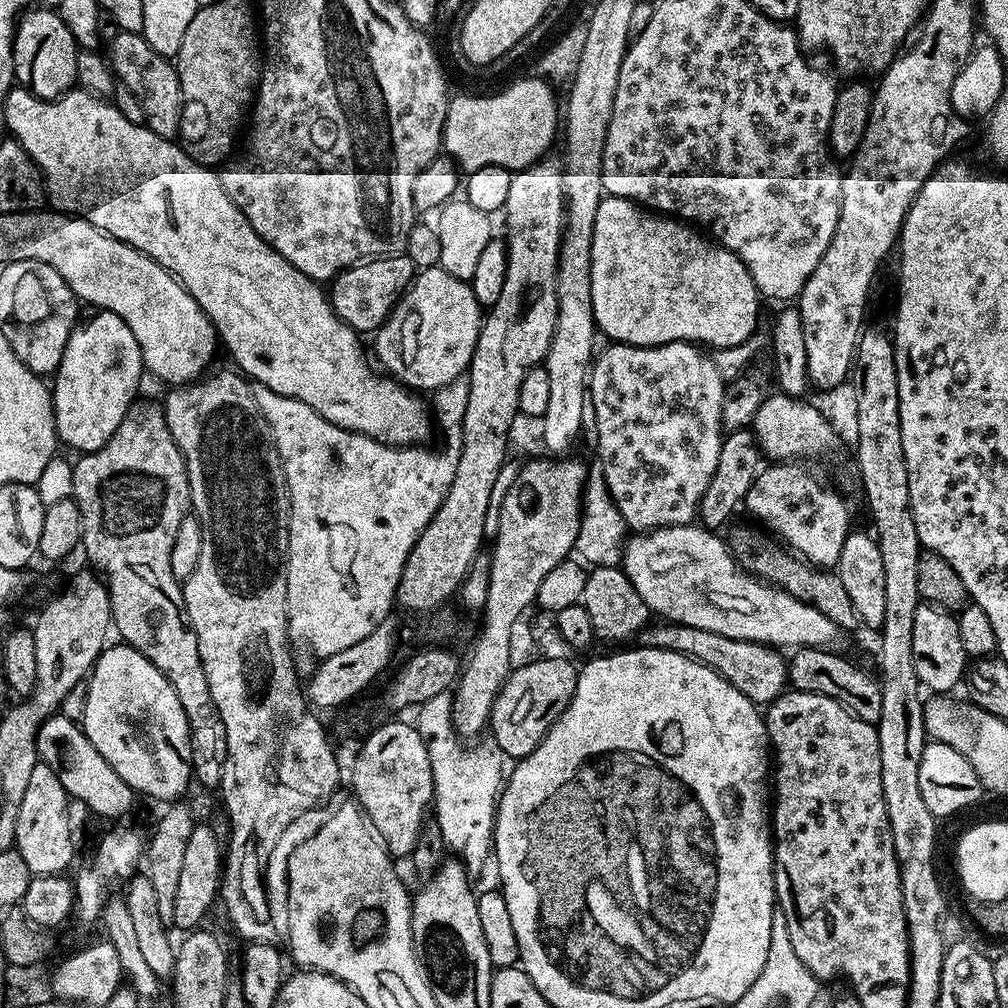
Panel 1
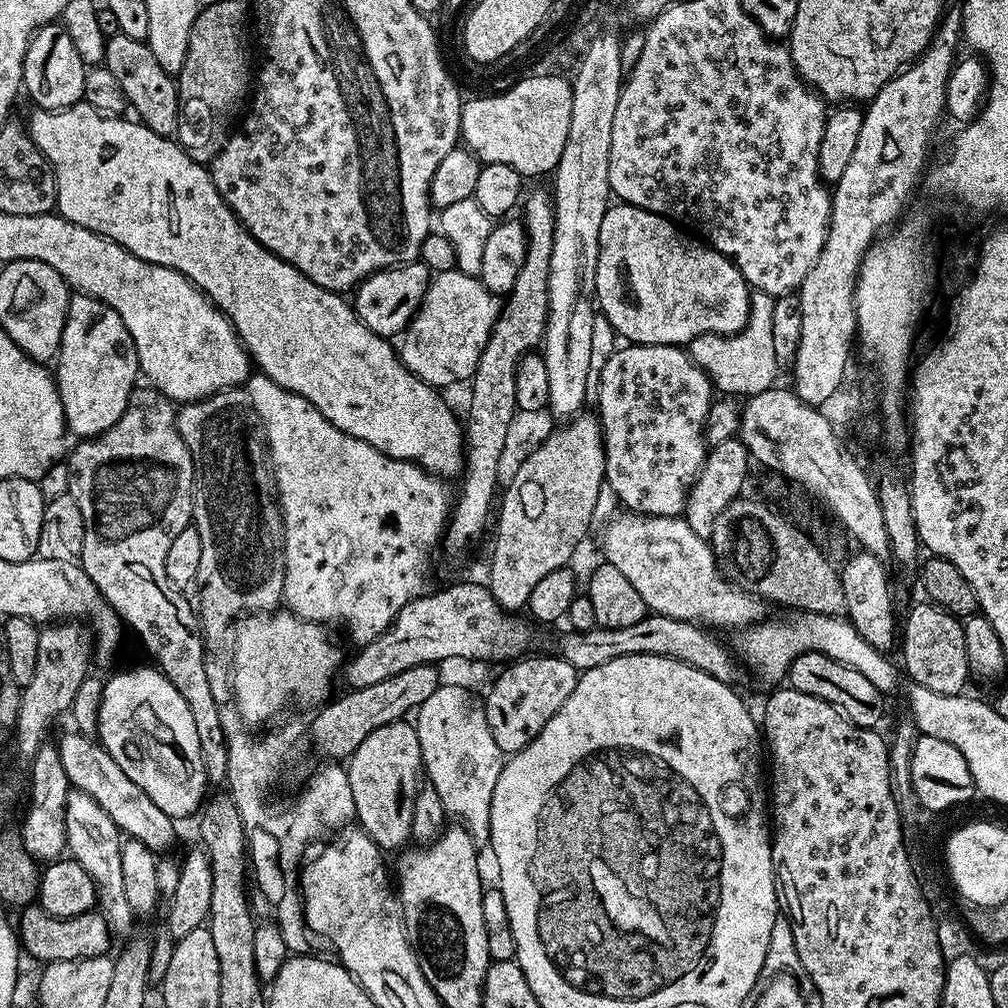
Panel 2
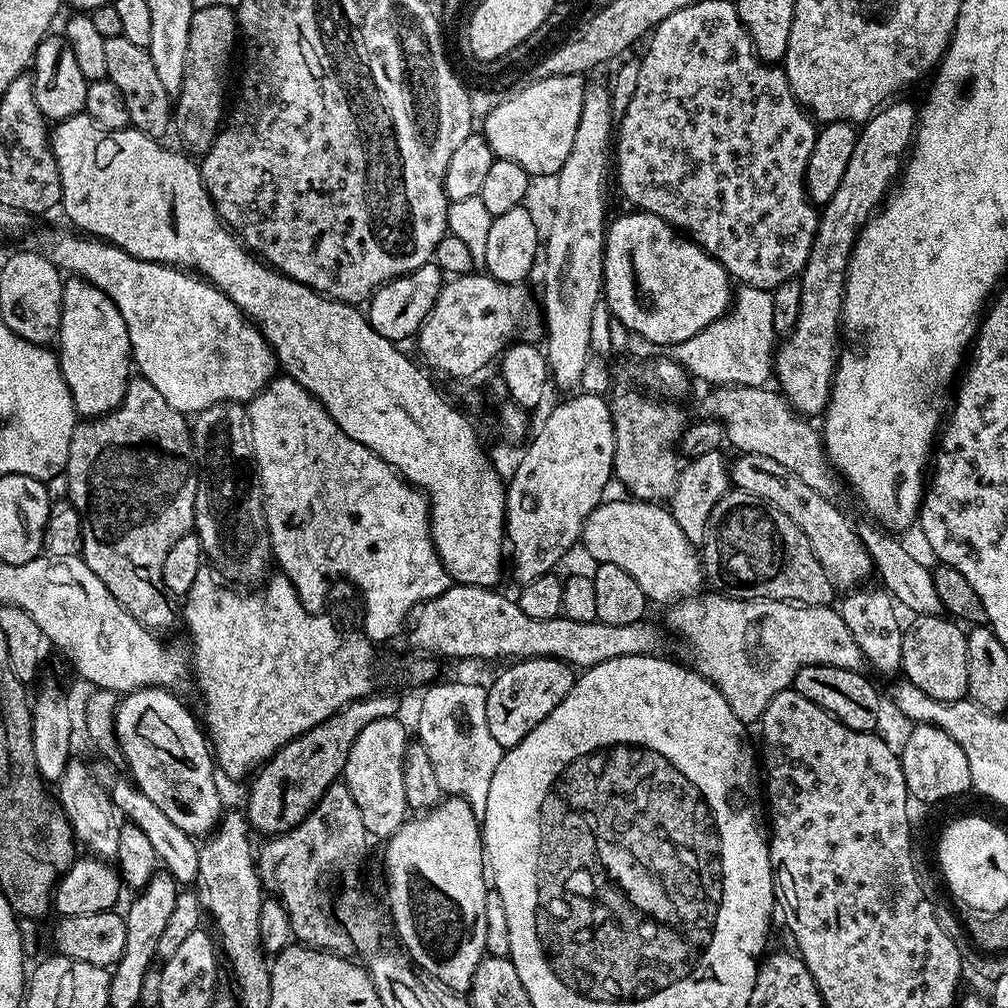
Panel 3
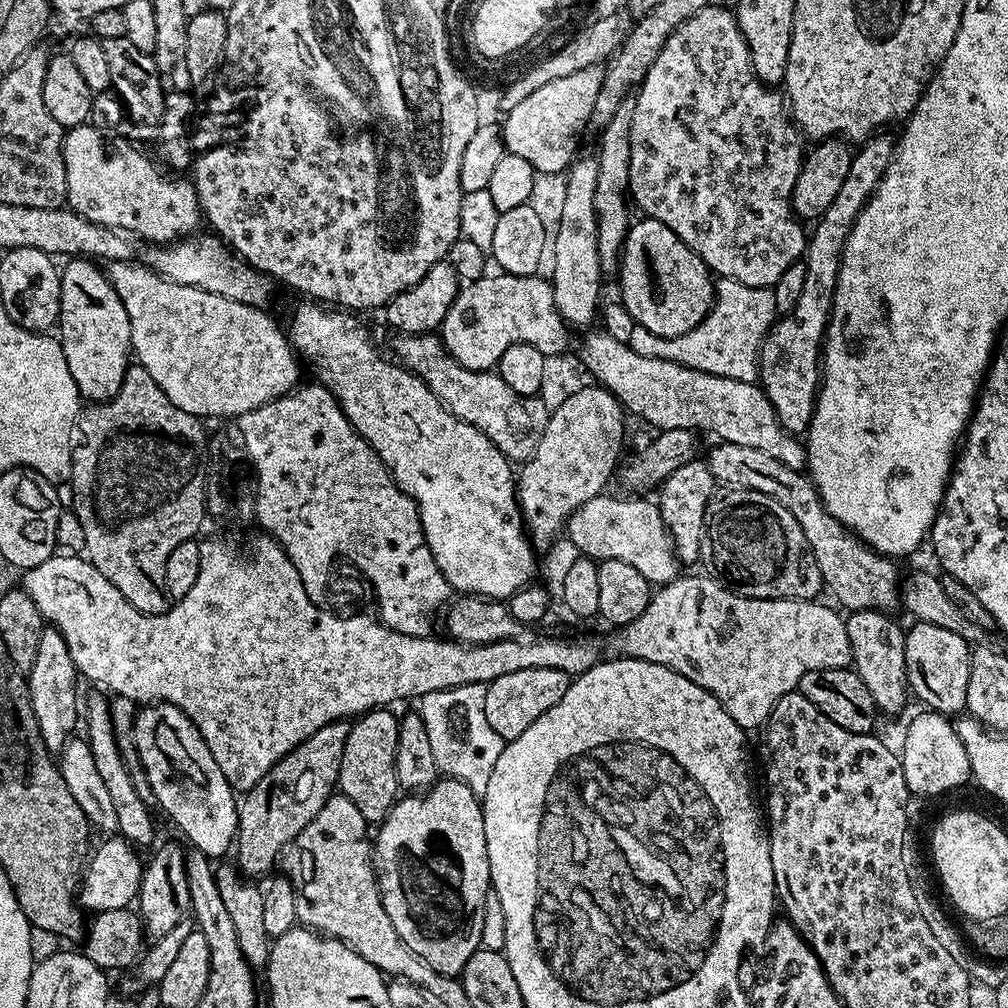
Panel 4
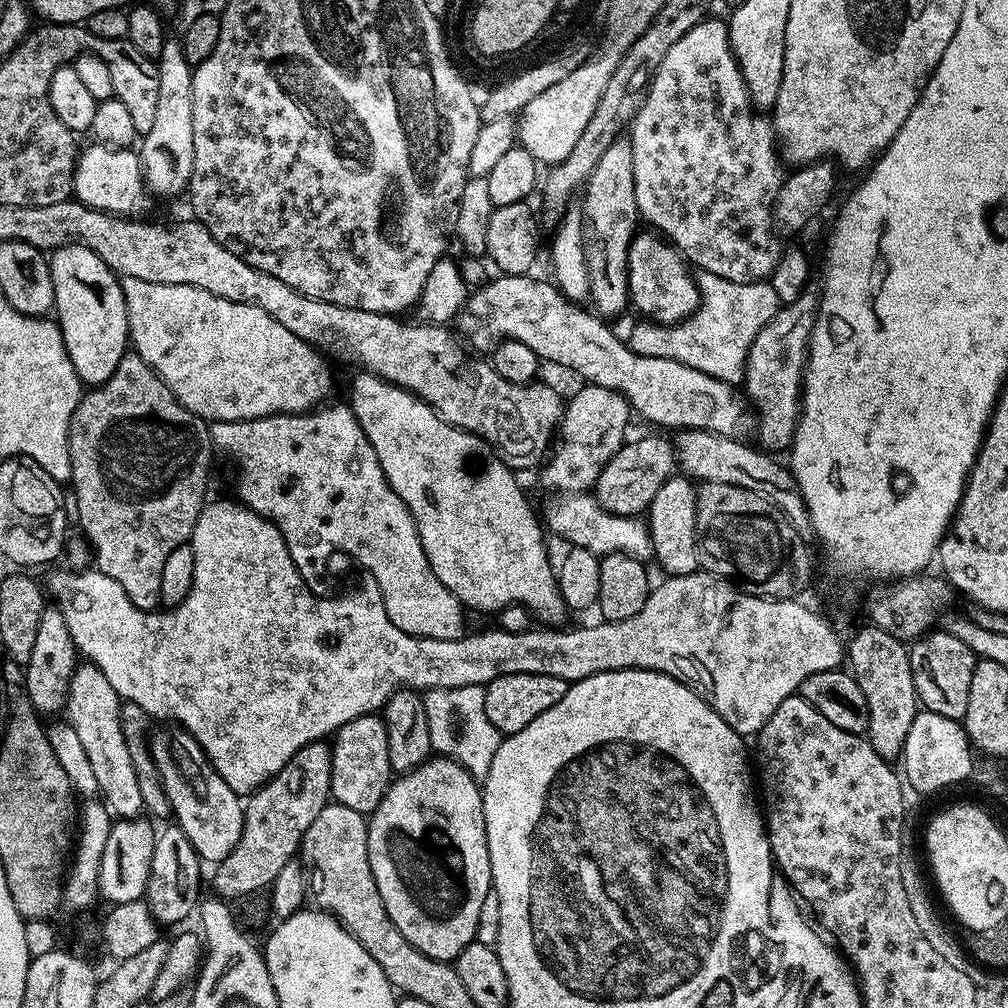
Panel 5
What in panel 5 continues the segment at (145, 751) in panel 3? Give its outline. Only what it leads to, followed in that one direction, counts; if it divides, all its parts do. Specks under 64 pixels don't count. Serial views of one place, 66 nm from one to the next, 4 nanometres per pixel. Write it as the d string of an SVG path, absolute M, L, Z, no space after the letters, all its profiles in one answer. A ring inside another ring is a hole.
M160 726L150 736L152 757L160 775L166 798L170 798L175 823L190 838L201 861L219 862L228 857L242 838L244 804L208 761L198 742L179 726Z

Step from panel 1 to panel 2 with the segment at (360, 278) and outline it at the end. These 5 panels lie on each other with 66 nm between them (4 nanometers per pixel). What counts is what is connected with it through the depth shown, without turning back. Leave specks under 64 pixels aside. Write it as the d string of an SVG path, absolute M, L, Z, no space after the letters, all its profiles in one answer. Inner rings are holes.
M422 262L415 264L400 264L397 268L384 268L373 276L367 276L355 289L350 303L356 310L360 321L374 334L385 338L396 338L403 333L416 315L416 309L424 298L434 273Z

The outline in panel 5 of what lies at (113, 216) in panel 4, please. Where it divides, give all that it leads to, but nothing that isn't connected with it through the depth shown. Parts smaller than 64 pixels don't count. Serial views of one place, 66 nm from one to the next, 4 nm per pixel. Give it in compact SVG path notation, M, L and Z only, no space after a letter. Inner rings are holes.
M99 142L89 145L89 148L85 152L83 149L76 158L76 173L72 176L75 199L81 200L86 206L117 216L143 217L148 208L150 193L144 183L139 155L134 154L132 148L109 149L108 145Z

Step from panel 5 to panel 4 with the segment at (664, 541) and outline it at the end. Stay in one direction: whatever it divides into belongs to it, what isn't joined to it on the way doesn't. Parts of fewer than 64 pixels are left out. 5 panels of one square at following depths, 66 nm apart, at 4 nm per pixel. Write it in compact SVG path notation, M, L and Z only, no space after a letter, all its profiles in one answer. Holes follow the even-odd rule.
M697 458L678 466L678 470L667 476L658 489L662 522L670 534L672 549L676 552L676 559L681 565L692 564L696 559L698 561L701 559L706 547L704 542L706 506L712 501L717 488L718 481L712 477L712 471L709 470L707 463Z

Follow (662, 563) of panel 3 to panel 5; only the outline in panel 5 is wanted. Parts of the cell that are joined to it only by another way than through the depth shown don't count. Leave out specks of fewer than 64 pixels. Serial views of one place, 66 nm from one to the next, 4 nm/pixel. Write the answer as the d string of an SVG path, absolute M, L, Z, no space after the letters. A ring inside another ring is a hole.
M566 492L553 495L551 499L548 509L542 512L542 520L547 531L551 535L553 532L554 535L561 536L565 545L590 550L598 557L611 552L625 552L645 562L653 559L652 539L643 519L610 514L598 503L595 495L588 492Z

